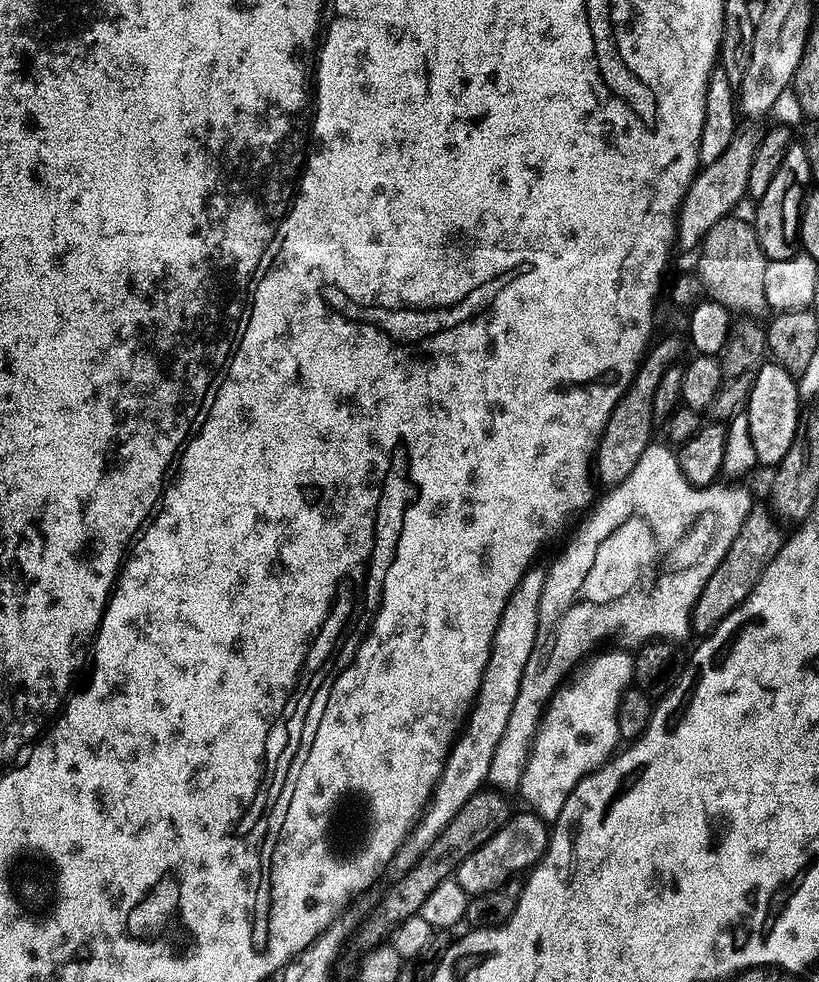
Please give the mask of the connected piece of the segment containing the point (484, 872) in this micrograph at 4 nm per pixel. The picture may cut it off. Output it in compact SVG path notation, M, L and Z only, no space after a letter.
M531 810L517 811L512 819L498 830L485 844L478 846L461 861L455 870L454 879L467 894L483 894L496 888L503 888L509 883L511 876L527 873L536 867L544 857L548 848L550 828Z

